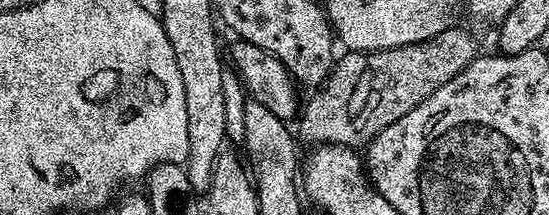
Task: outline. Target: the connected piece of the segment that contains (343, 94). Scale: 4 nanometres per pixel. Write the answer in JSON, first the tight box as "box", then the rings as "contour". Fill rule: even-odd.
{"box":[296,24,479,148],"contour":[[[459,24],[451,25],[449,30],[440,32],[427,42],[417,42],[407,46],[397,46],[387,50],[367,50],[365,52],[346,52],[333,64],[333,70],[320,86],[317,92],[310,98],[310,103],[303,105],[300,110],[300,117],[297,119],[298,130],[296,134],[309,144],[329,144],[331,146],[353,146],[365,148],[374,141],[376,135],[384,132],[388,124],[400,120],[416,104],[428,100],[436,88],[448,84],[460,72],[468,68],[468,64],[479,57],[478,42]]]}

